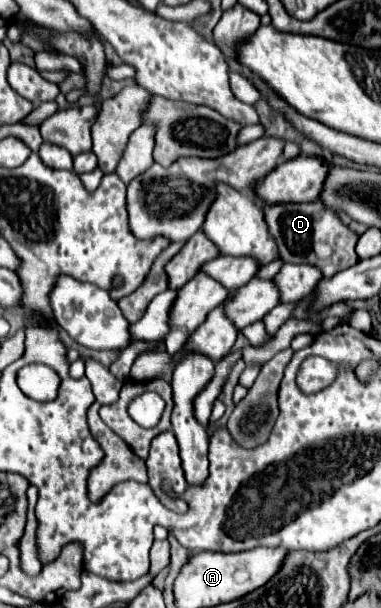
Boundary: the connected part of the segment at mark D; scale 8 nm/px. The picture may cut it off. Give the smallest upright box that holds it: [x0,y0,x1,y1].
[261,200,359,278]

